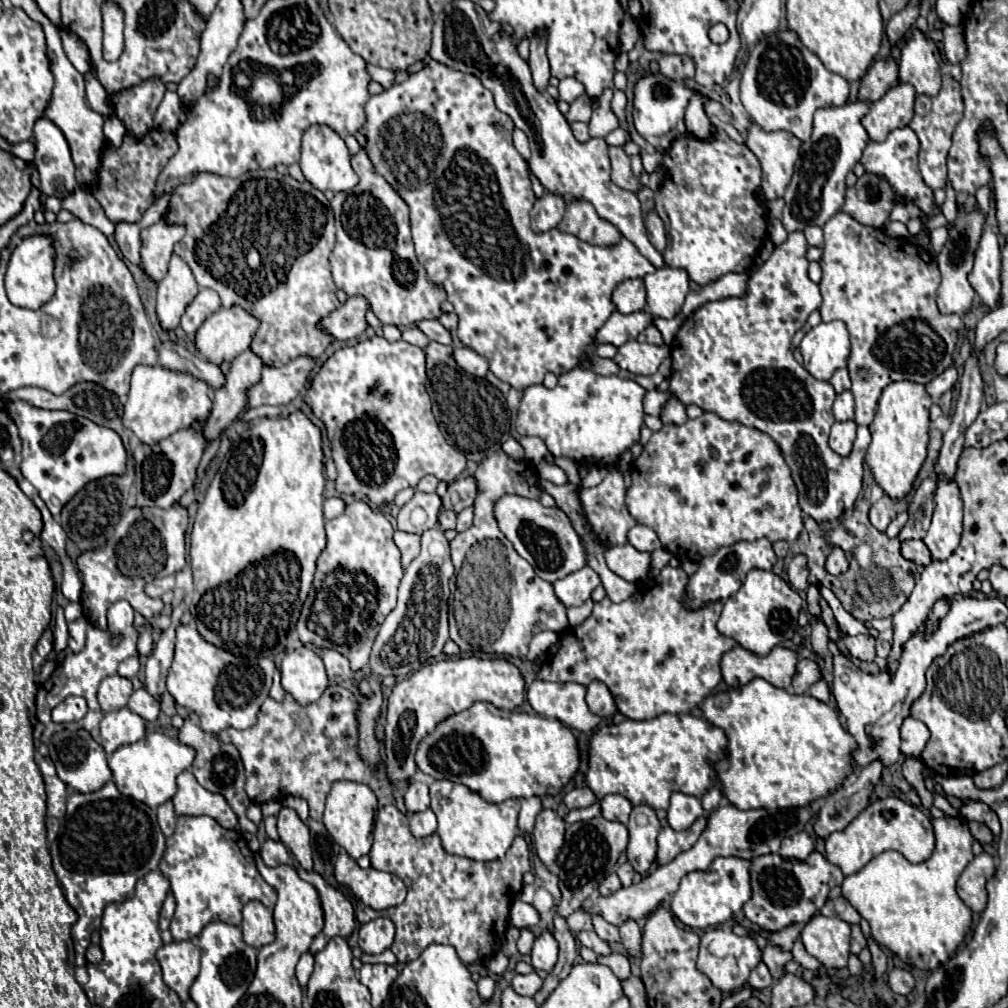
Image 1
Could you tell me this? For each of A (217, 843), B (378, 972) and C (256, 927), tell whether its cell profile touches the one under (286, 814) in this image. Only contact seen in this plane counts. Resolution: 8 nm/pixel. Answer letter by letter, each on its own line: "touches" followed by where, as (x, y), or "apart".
A: apart
B: apart
C: apart

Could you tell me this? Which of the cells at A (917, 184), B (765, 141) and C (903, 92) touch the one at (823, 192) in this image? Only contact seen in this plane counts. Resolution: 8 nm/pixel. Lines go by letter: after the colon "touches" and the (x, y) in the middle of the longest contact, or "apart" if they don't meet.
A: touches (863, 150)
B: touches (793, 171)
C: touches (863, 125)

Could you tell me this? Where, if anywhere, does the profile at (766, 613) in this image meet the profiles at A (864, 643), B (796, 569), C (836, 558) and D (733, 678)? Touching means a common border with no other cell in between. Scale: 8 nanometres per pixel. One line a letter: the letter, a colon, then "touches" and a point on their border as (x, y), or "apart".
A: apart
B: touches (796, 590)
C: apart
D: touches (755, 652)

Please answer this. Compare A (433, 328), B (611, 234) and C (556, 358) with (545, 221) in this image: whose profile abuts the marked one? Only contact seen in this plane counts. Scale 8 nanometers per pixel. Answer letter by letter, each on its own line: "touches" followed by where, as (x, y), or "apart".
A: apart
B: touches (563, 213)
C: touches (530, 221)

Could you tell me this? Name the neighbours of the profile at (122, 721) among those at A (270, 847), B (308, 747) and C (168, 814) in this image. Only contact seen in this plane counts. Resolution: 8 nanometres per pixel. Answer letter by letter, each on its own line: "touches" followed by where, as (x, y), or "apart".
A: apart
B: apart
C: apart

